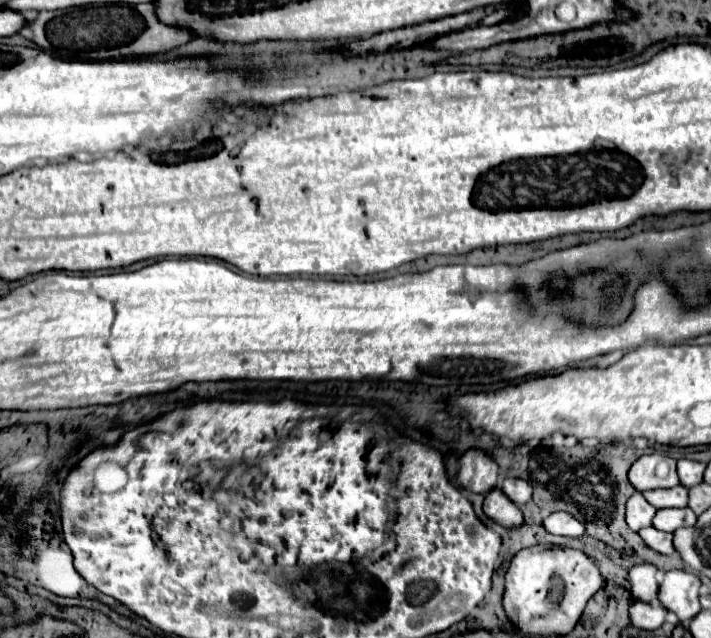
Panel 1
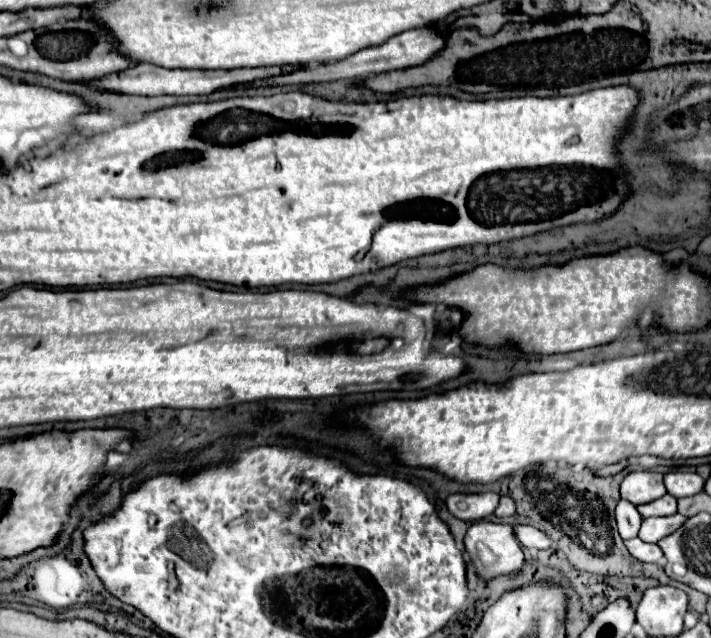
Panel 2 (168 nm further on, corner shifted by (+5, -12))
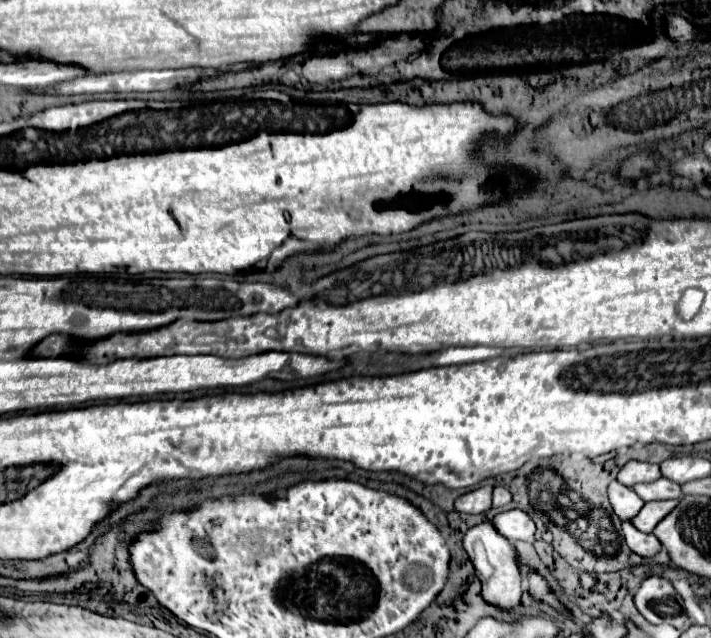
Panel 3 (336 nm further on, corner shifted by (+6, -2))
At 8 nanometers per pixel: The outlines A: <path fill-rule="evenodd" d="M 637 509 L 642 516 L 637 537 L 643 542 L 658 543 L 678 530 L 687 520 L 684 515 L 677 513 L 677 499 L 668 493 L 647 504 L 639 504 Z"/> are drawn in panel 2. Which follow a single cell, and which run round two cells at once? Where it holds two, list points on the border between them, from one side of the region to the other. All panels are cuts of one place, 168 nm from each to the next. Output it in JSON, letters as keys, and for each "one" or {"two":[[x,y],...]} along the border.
{"A":{"two":[[676,513],[644,517],[642,519]]}}

